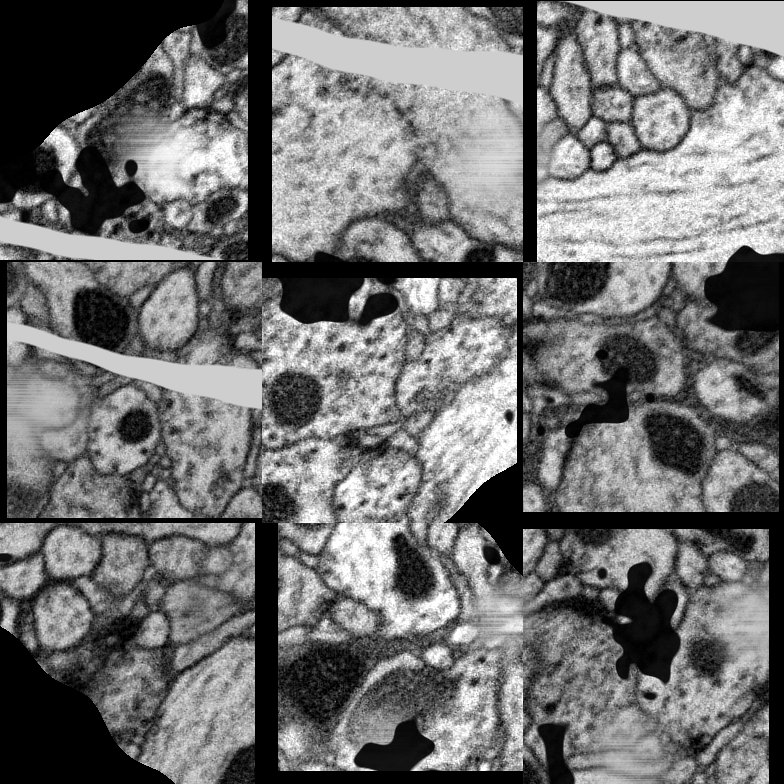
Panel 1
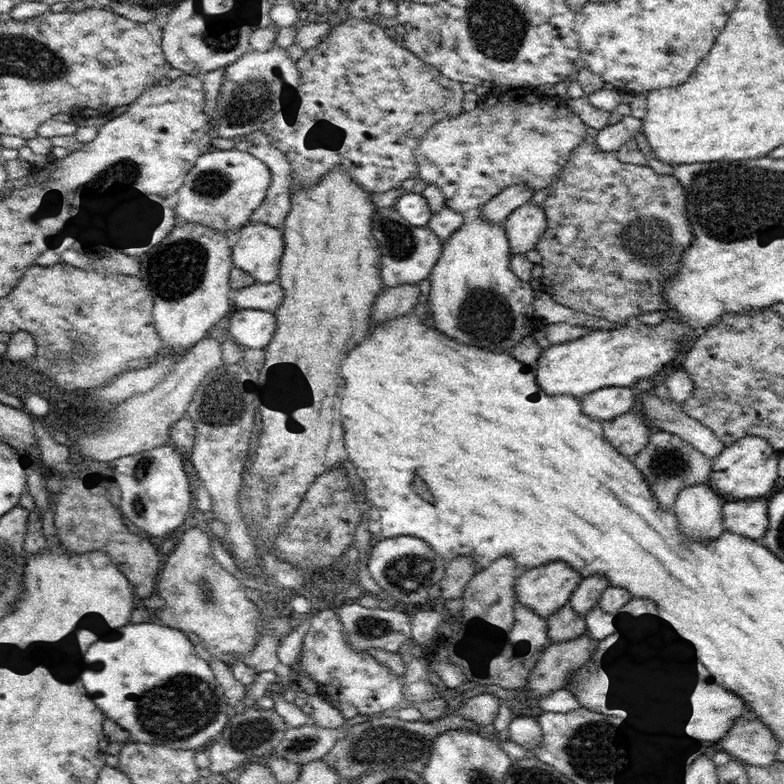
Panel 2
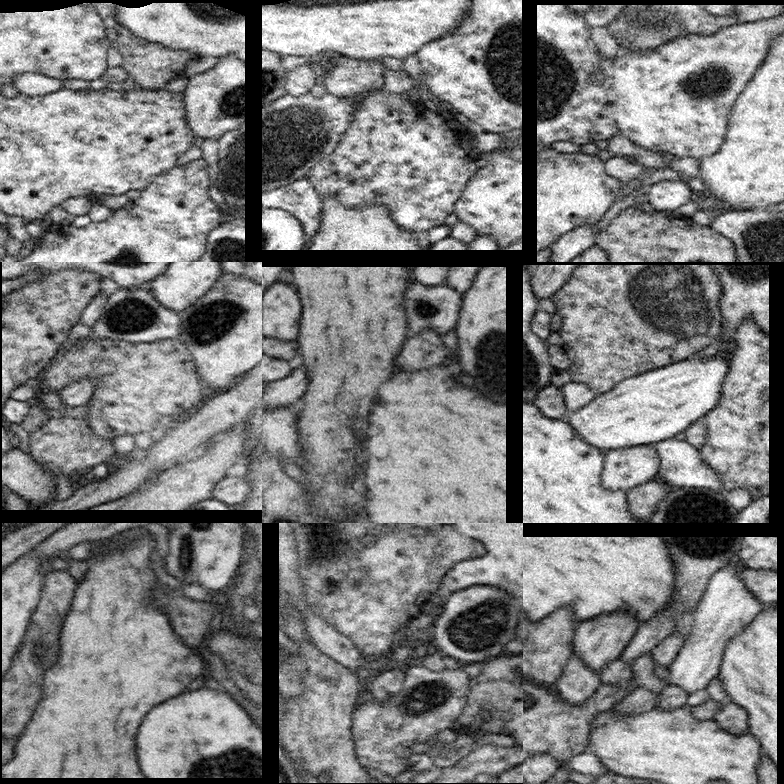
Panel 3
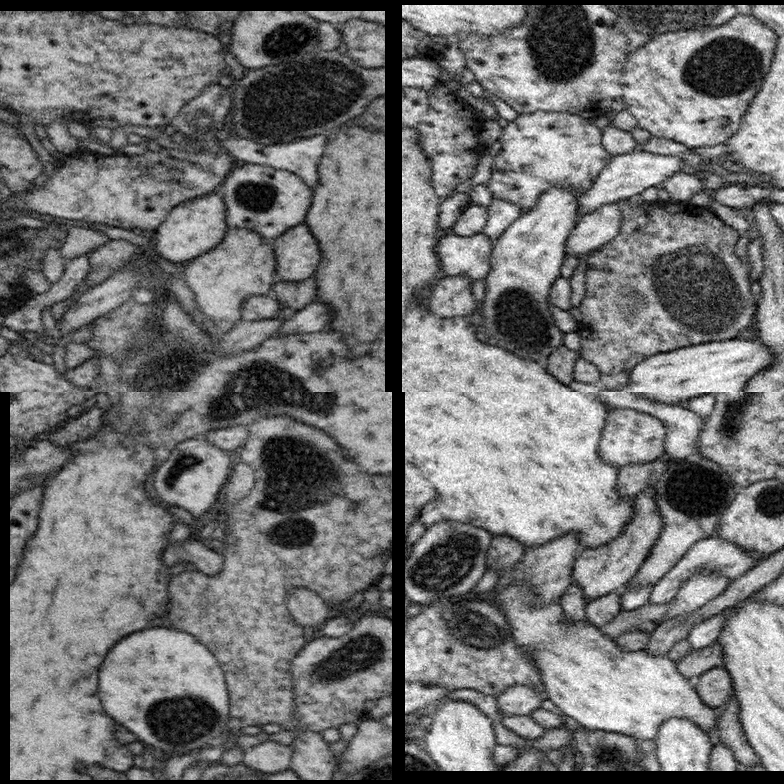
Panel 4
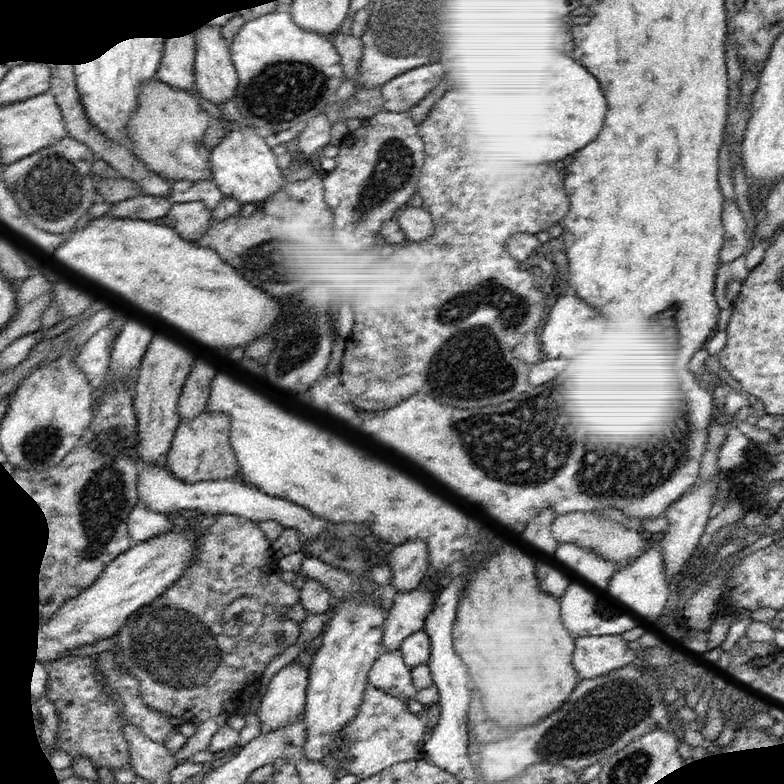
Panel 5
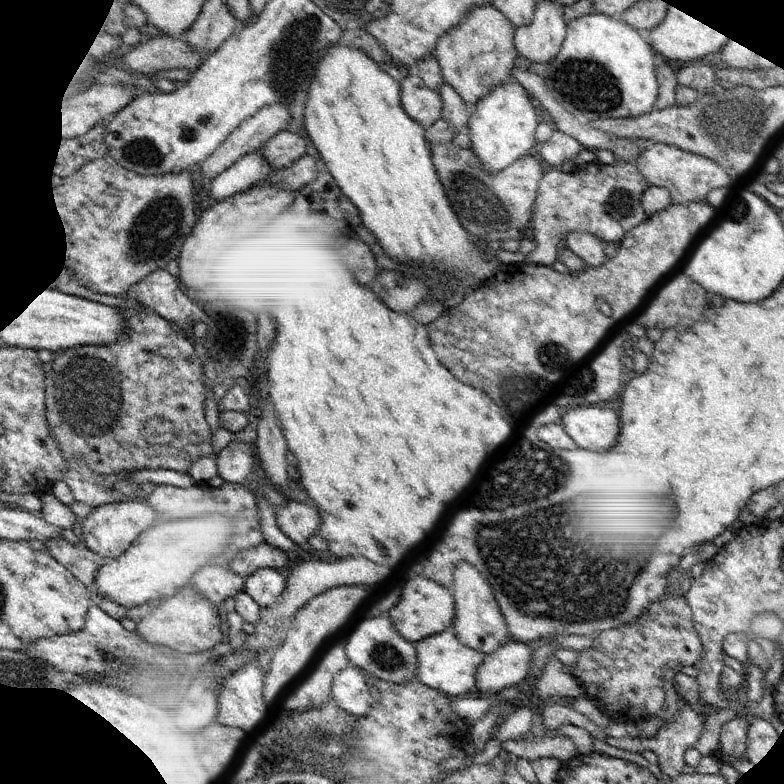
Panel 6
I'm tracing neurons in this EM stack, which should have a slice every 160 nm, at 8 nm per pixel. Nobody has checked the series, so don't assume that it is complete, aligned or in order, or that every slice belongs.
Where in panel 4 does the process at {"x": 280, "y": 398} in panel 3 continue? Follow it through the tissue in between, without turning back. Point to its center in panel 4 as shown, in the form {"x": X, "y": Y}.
{"x": 316, "y": 317}

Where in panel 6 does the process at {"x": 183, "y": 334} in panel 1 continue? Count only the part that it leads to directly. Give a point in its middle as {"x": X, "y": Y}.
{"x": 444, "y": 663}

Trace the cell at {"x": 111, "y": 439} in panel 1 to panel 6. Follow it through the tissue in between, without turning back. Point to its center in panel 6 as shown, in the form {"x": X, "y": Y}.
{"x": 374, "y": 644}

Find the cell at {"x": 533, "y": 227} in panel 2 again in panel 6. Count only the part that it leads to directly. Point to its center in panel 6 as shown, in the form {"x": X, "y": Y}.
{"x": 109, "y": 529}

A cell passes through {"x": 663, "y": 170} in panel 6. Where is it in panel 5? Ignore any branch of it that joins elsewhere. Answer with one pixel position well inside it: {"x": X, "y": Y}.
{"x": 403, "y": 93}

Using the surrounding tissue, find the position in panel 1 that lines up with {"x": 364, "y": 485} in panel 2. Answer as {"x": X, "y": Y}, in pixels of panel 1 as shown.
{"x": 338, "y": 76}

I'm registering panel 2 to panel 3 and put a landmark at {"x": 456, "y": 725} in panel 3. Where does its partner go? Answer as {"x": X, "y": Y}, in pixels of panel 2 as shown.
{"x": 388, "y": 667}

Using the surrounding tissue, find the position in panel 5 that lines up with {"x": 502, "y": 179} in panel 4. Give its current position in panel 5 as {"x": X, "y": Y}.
{"x": 404, "y": 689}

